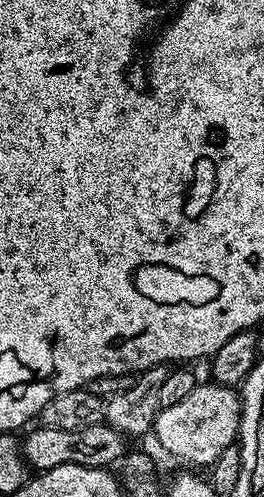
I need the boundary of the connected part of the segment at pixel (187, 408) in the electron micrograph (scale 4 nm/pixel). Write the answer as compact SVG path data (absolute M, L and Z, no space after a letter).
M200 381L178 405L161 407L154 420L154 435L168 455L207 468L222 453L233 446L240 433L240 401L236 387L223 387L221 383Z

